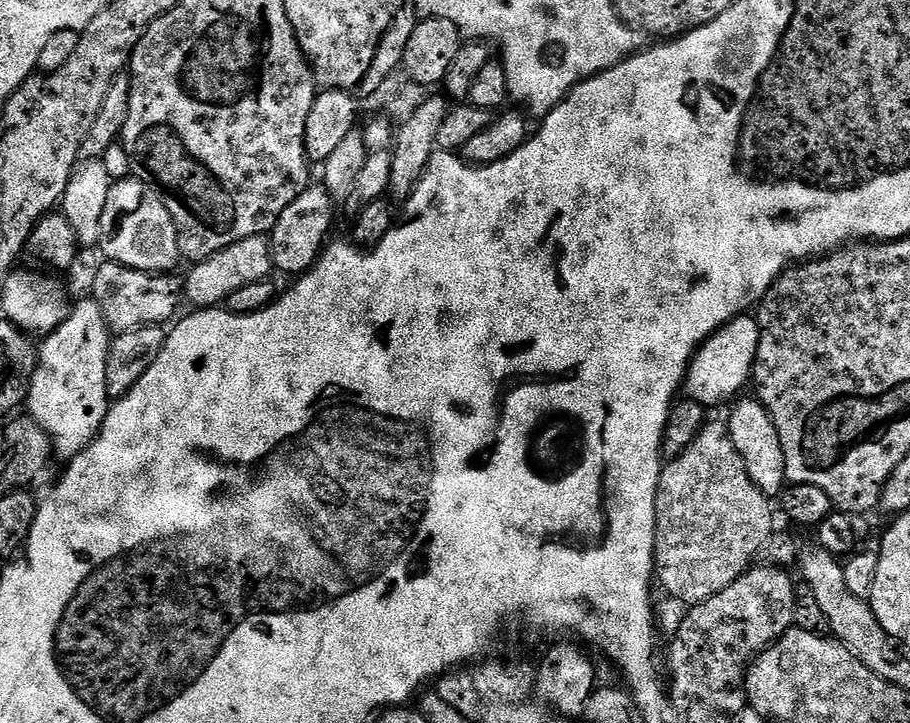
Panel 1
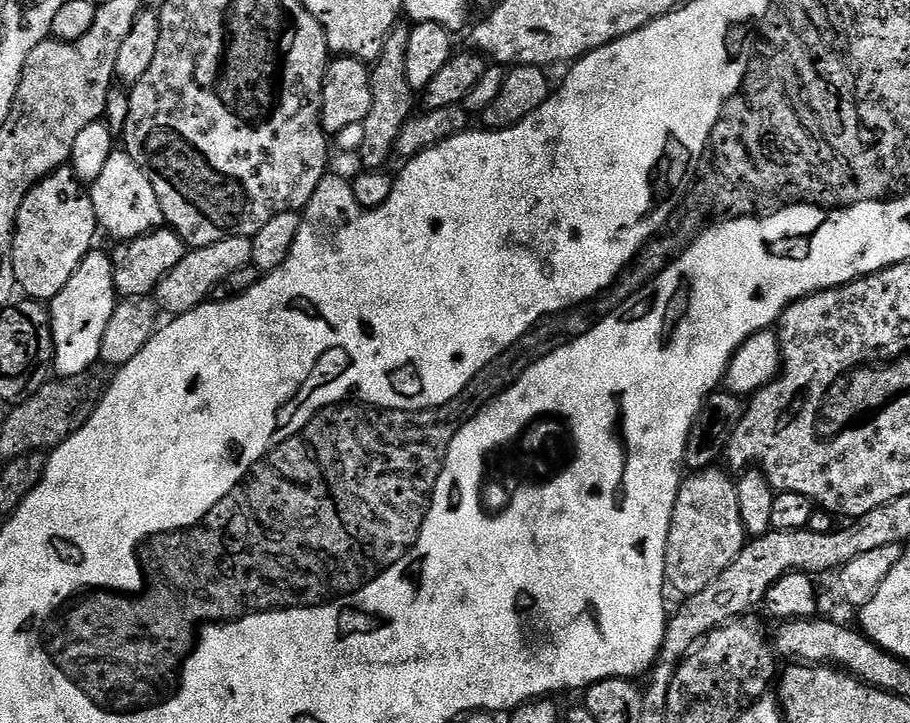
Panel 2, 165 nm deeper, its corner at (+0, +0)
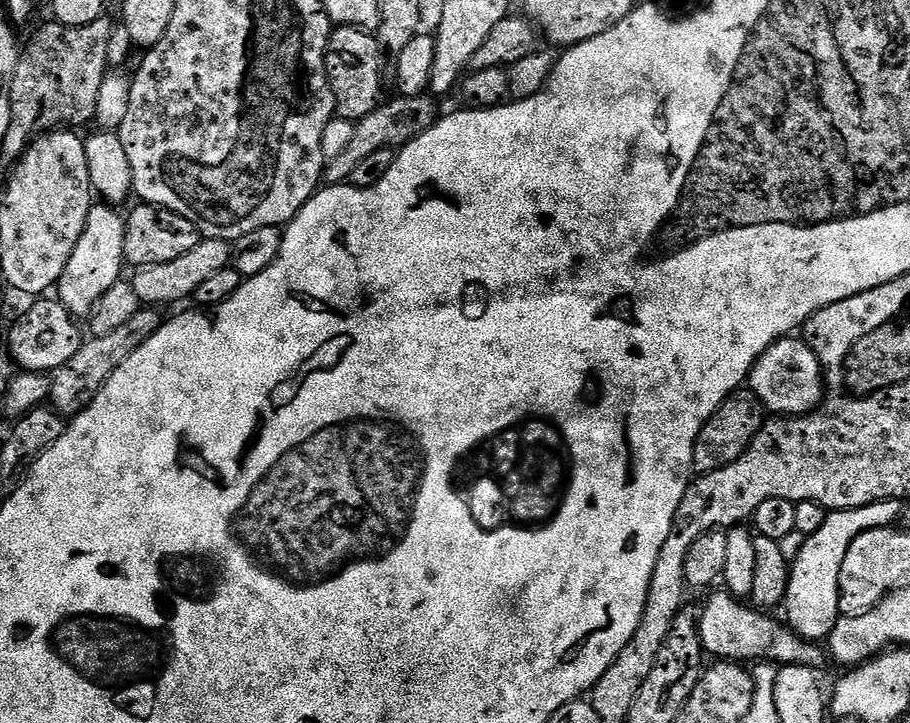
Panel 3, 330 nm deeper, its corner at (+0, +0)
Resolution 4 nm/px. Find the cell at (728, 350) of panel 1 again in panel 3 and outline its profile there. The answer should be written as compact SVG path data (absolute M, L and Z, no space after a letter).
M785 338L772 343L754 362L746 384L754 394L758 394L769 413L779 414L781 417L805 416L820 407L826 395L824 370L812 347L800 338Z

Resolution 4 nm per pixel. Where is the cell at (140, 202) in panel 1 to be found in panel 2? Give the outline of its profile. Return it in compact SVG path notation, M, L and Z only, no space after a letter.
M114 150L110 158L106 158L102 174L98 174L98 178L91 181L90 195L96 223L113 236L113 241L138 238L164 224L162 206L158 202L158 194L154 194L154 186L150 186L150 178L146 178L134 158L130 158L123 150Z

